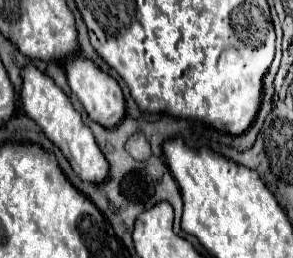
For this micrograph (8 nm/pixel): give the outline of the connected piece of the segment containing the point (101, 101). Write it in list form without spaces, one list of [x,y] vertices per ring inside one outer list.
[[[76,55],[76,57],[68,59],[66,61],[66,77],[68,77],[70,89],[76,93],[76,97],[80,99],[86,115],[92,121],[100,123],[106,129],[112,129],[112,127],[116,127],[124,119],[126,105],[124,105],[124,95],[122,95],[122,89],[120,89],[118,81],[114,77],[110,77],[108,73],[104,73],[90,59],[86,59],[82,55]]]

